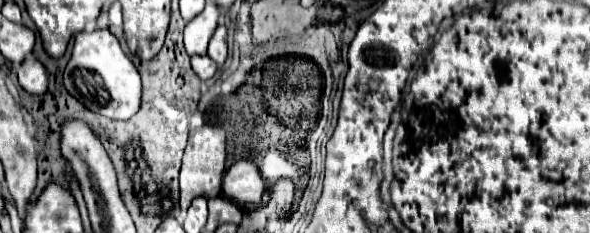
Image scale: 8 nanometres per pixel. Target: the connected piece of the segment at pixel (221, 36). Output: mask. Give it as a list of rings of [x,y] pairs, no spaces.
[[[219,25],[209,41],[209,51],[207,55],[221,67],[227,59],[227,29],[225,25]]]

